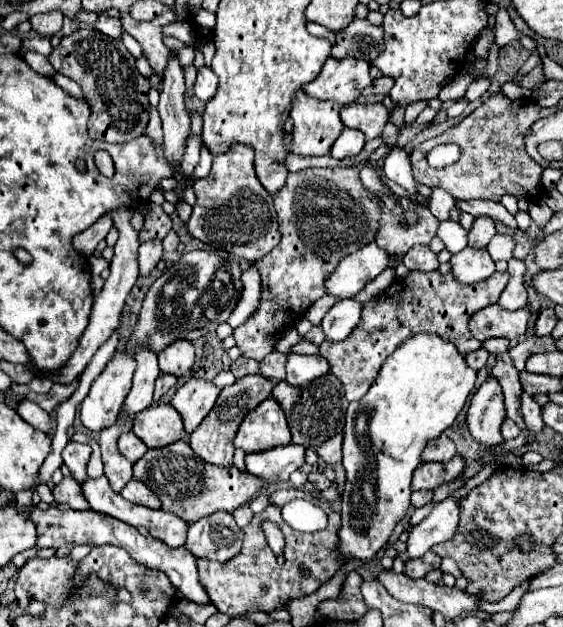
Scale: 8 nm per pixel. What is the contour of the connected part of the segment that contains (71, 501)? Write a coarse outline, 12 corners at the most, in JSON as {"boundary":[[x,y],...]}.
{"boundary":[[70,476],[52,488],[56,504],[88,510],[80,484]]}

